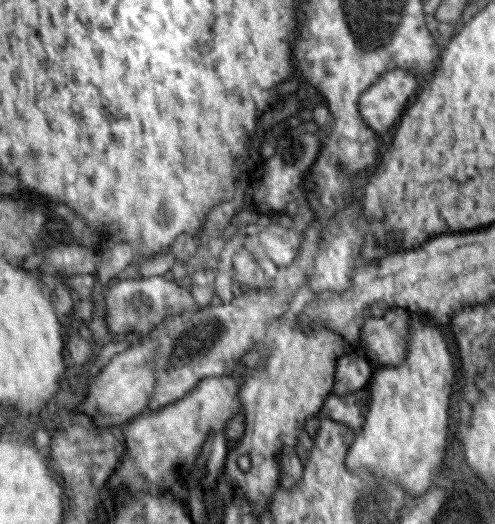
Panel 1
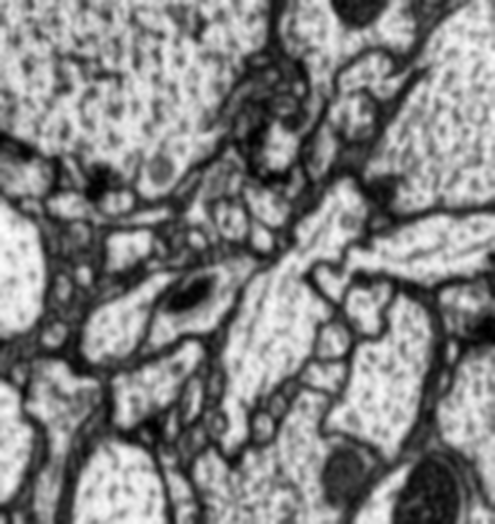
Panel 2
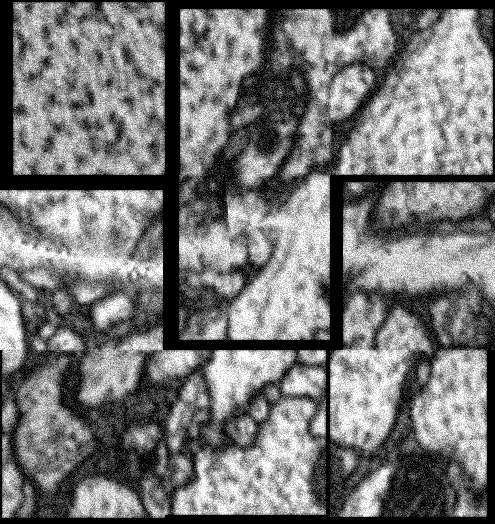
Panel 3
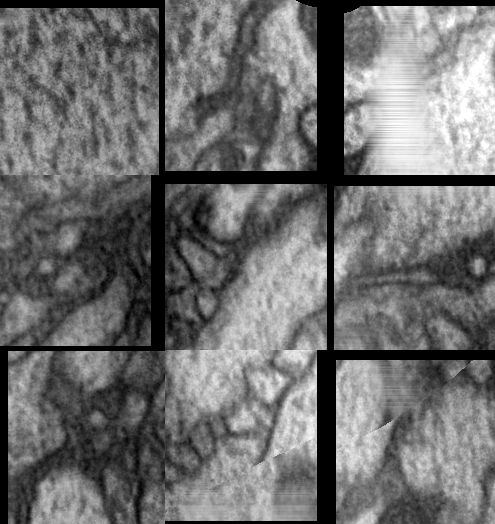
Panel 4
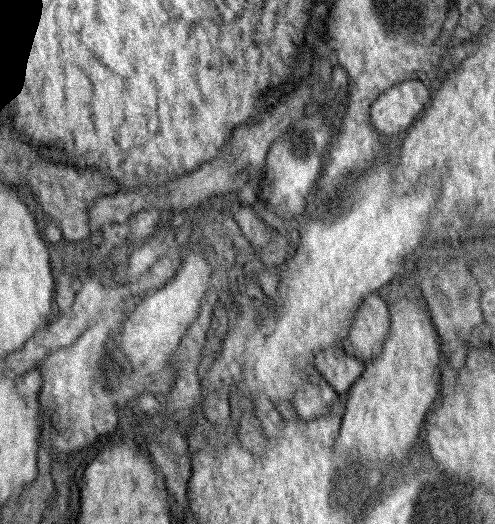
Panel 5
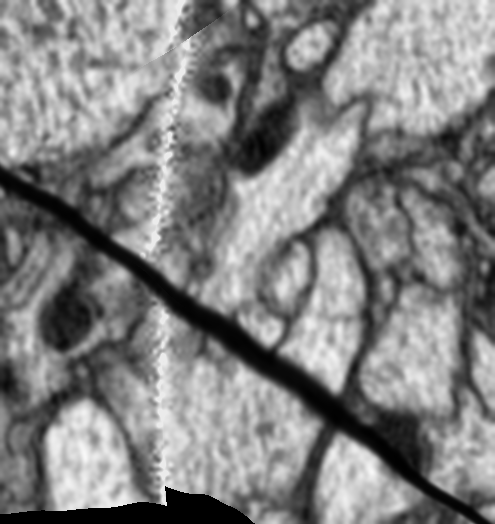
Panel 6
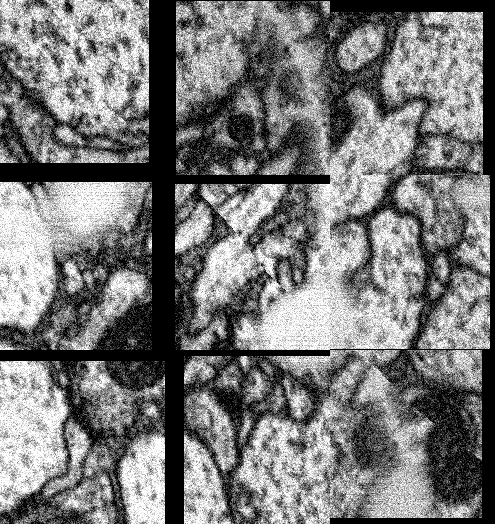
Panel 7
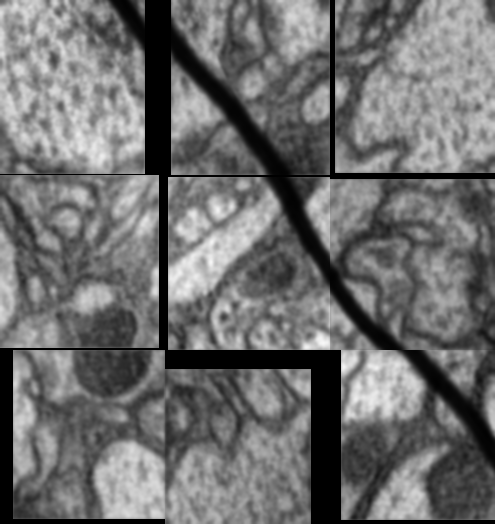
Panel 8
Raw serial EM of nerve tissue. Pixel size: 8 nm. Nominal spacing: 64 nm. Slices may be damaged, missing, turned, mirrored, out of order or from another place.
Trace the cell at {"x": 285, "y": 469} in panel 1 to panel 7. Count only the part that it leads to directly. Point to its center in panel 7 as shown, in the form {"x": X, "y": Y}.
{"x": 300, "y": 405}

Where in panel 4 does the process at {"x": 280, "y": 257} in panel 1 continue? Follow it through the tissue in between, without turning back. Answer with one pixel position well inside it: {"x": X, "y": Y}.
{"x": 203, "y": 262}

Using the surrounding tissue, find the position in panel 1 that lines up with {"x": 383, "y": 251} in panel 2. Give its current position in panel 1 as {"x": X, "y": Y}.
{"x": 393, "y": 278}

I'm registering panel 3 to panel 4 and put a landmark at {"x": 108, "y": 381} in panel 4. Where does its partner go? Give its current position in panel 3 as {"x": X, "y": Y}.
{"x": 139, "y": 381}

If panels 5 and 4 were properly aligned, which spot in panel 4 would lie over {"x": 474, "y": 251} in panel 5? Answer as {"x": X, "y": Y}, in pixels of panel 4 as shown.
{"x": 419, "y": 278}

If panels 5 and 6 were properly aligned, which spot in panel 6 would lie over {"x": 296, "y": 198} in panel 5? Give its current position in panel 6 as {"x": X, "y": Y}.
{"x": 218, "y": 146}

